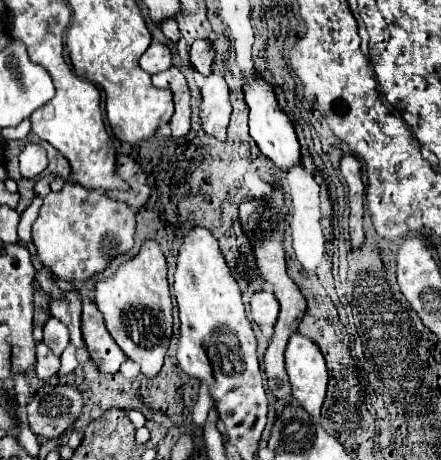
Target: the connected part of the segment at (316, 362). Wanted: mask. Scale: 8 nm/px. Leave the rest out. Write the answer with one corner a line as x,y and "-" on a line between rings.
294,334
286,348
286,372
294,400
318,418
328,386
328,370
320,348
306,336

